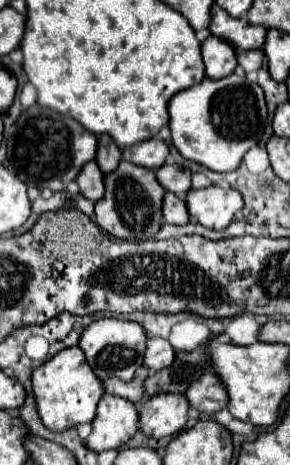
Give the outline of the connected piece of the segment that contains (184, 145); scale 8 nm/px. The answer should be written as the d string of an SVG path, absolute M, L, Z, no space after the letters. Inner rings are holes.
M230 74L220 80L204 78L200 84L178 92L168 102L168 114L170 114L168 126L172 130L172 142L186 160L198 162L214 172L216 172L216 164L218 164L218 172L232 172L240 166L242 156L260 140L268 110L266 110L266 102L264 102L264 92L258 84L252 84L252 82L246 84L246 78Z

